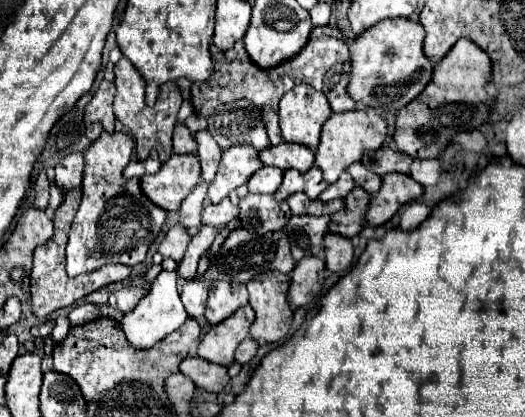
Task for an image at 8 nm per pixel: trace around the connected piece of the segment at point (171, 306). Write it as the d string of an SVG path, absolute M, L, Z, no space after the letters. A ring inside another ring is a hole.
M163 270L151 282L149 292L141 298L141 302L135 306L135 310L131 310L129 314L123 316L121 328L123 328L129 344L133 344L135 348L151 348L157 342L161 342L167 334L175 332L187 318L189 318L189 314L187 314L185 306L181 304L181 298L177 292L177 272Z

